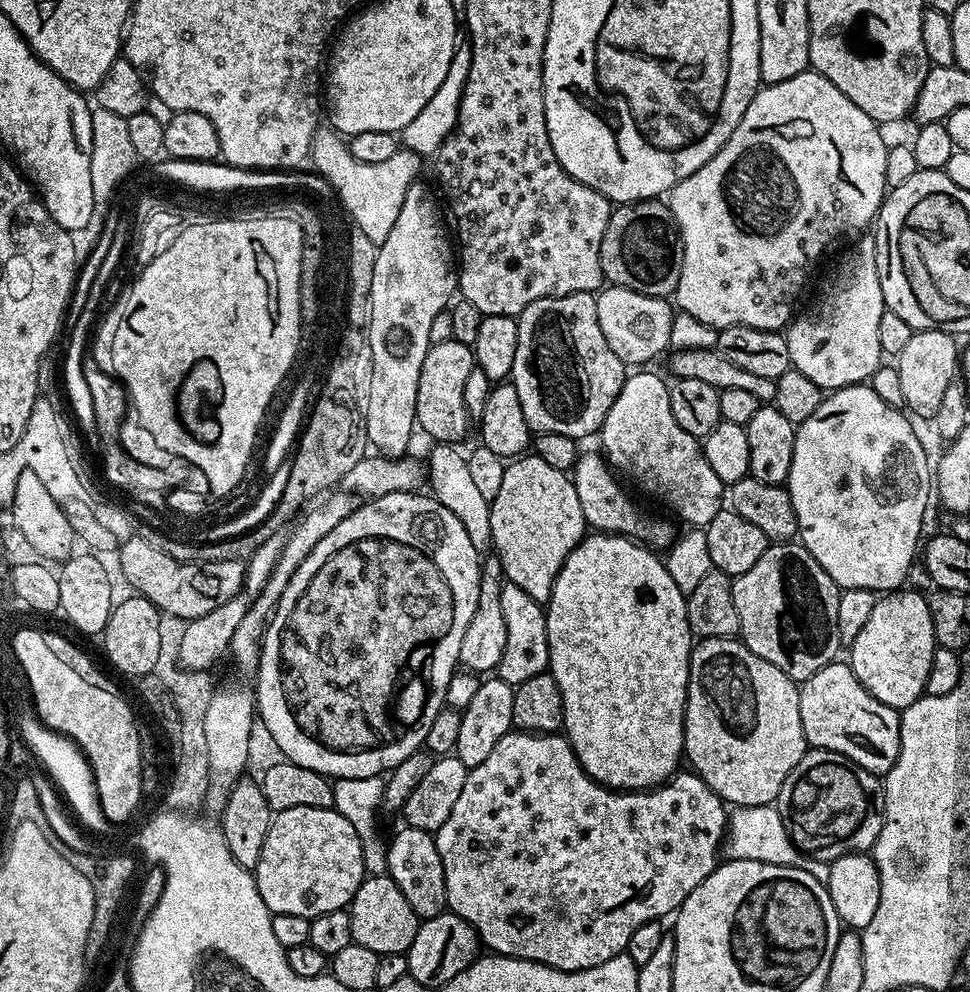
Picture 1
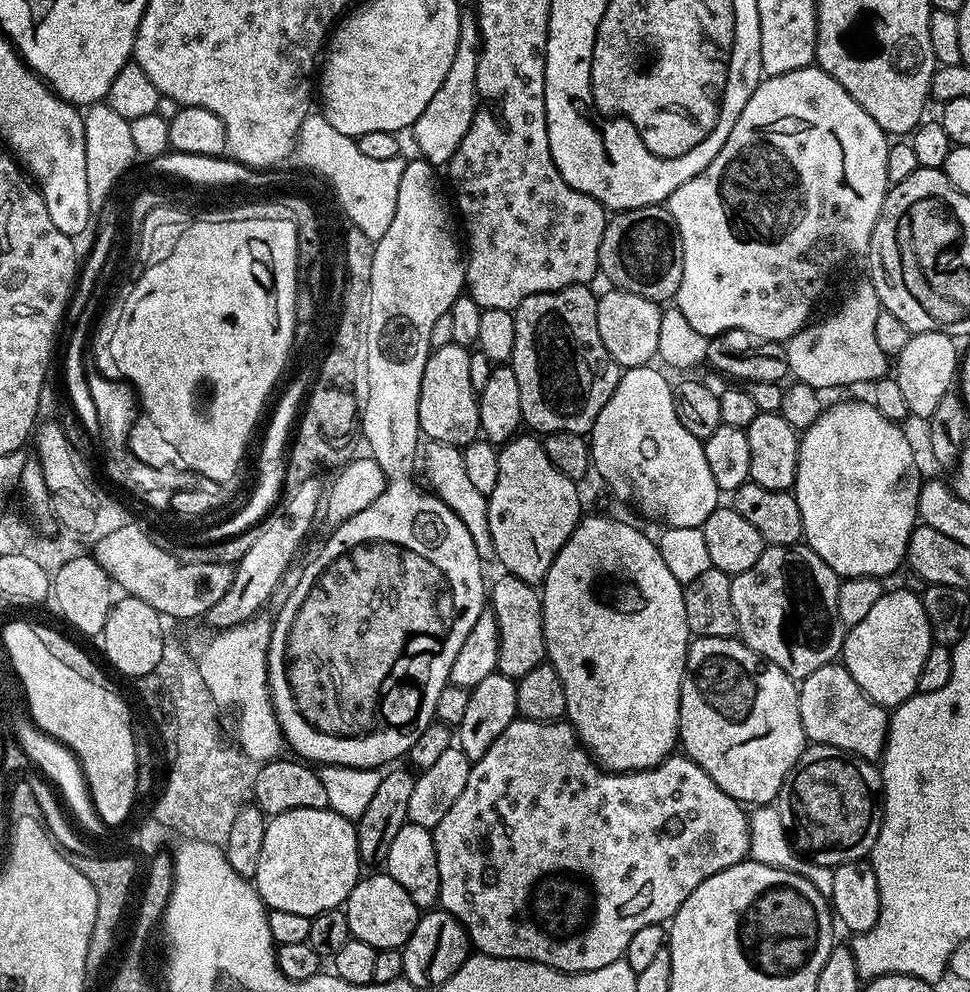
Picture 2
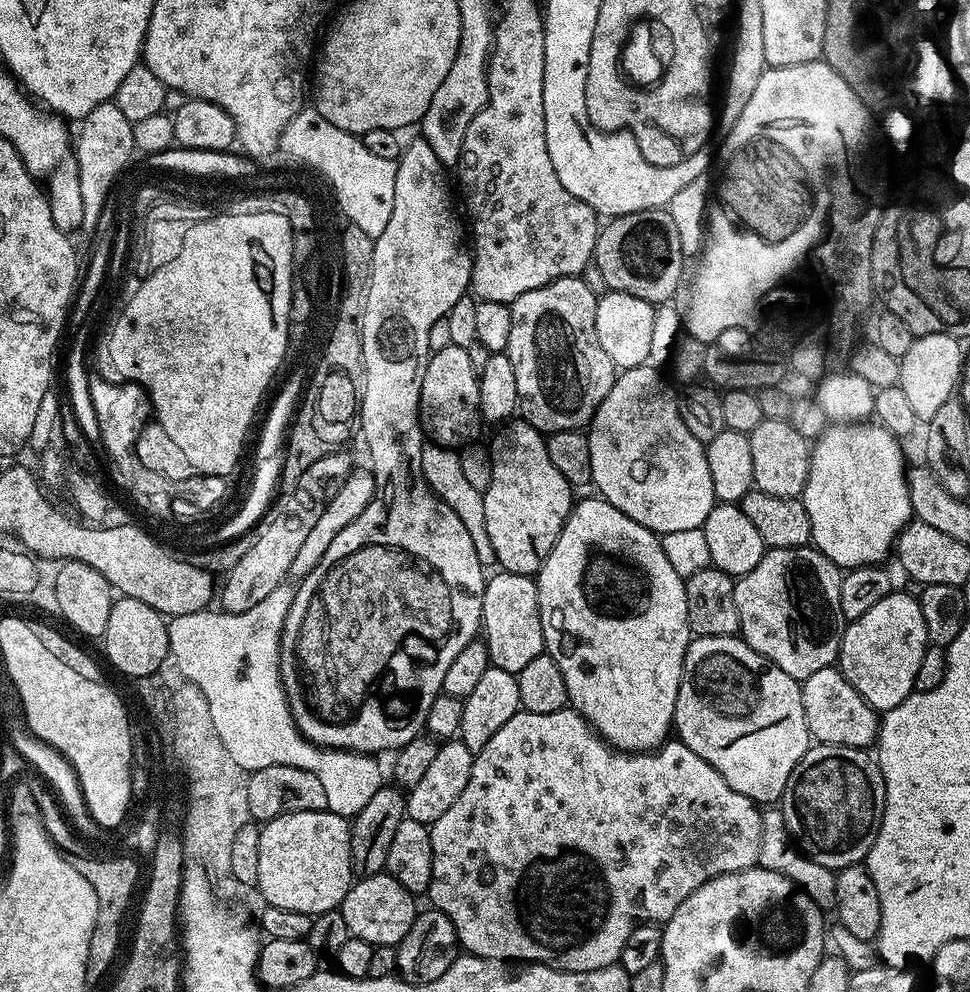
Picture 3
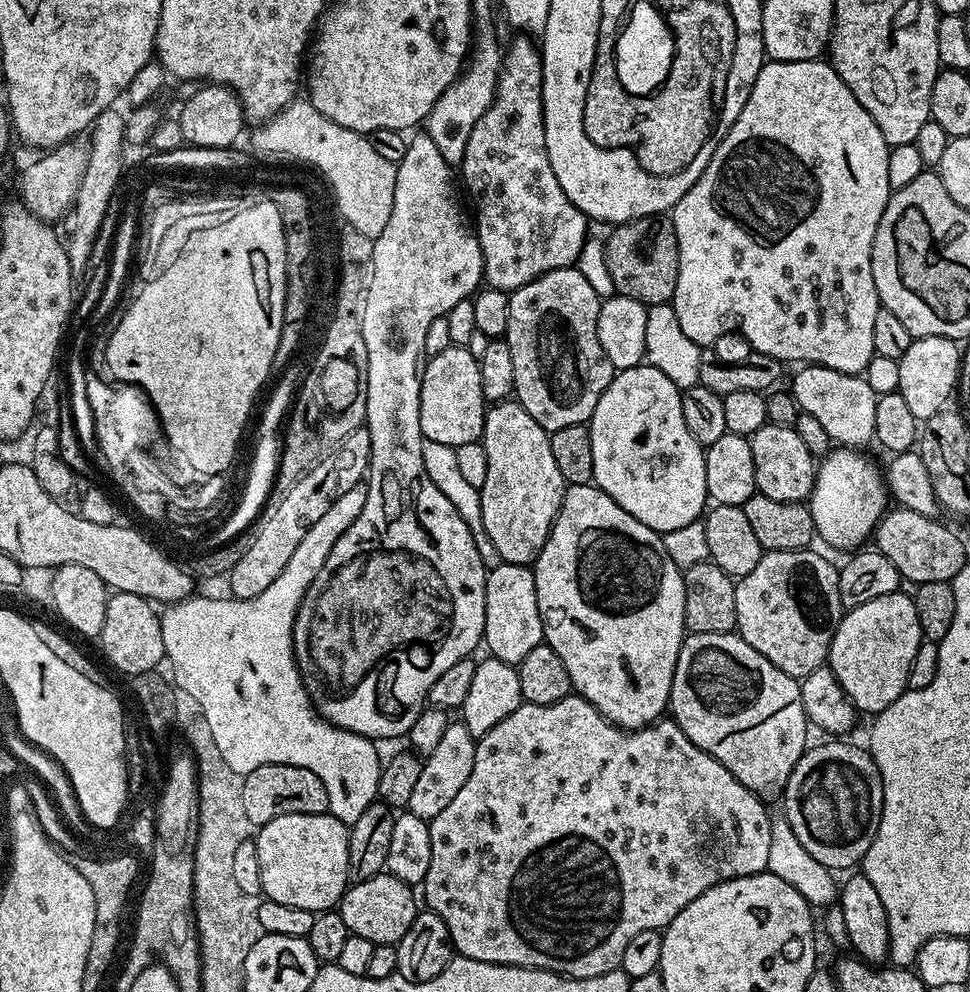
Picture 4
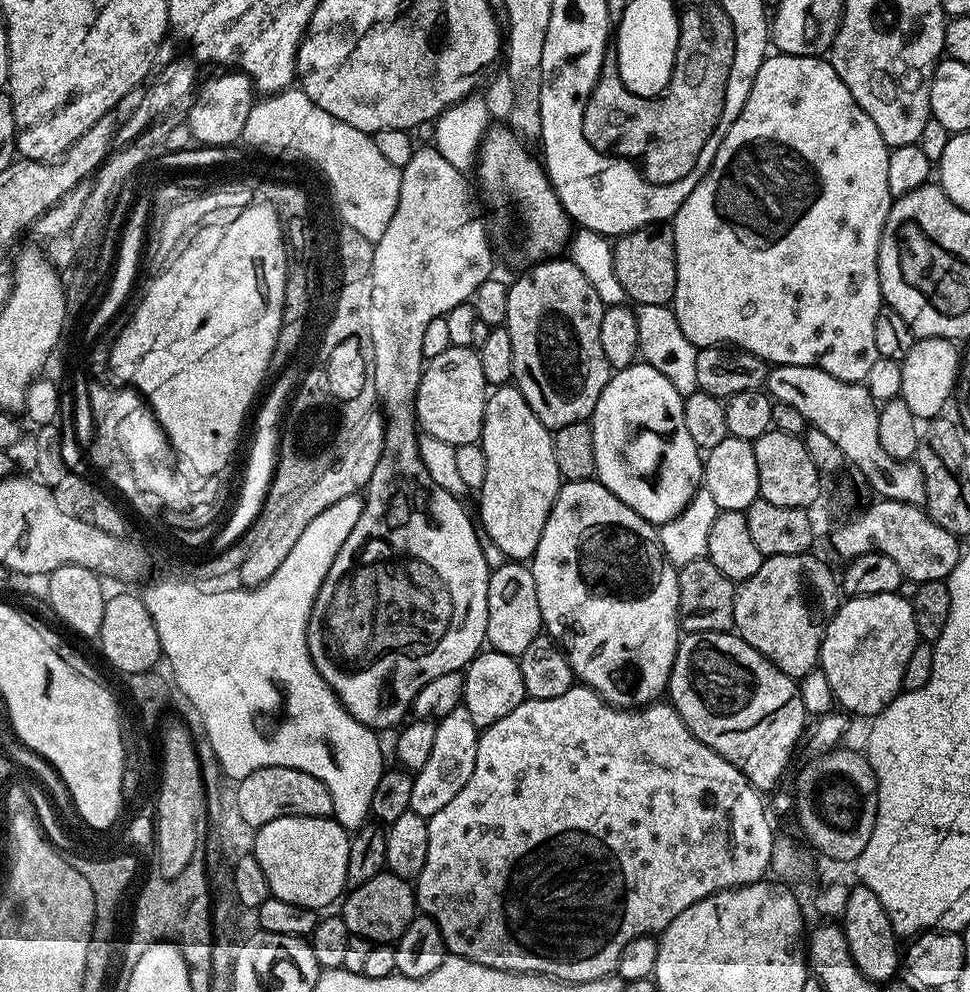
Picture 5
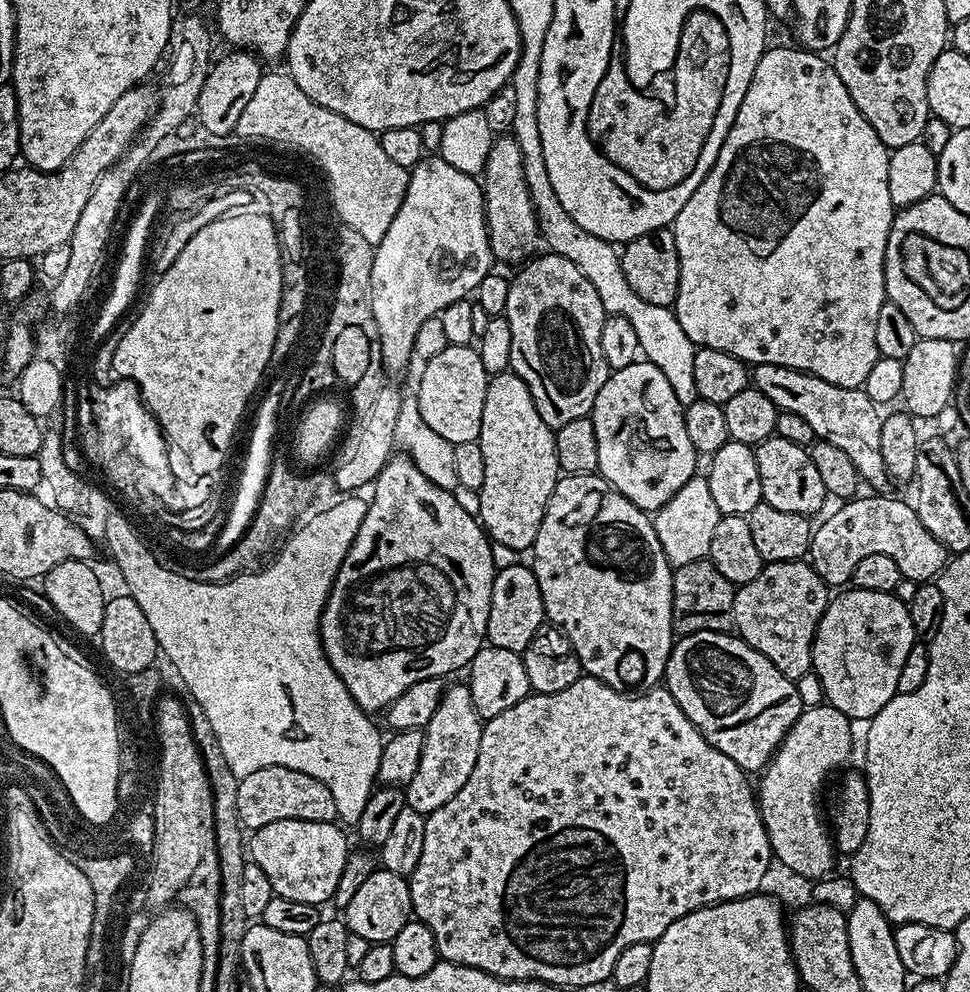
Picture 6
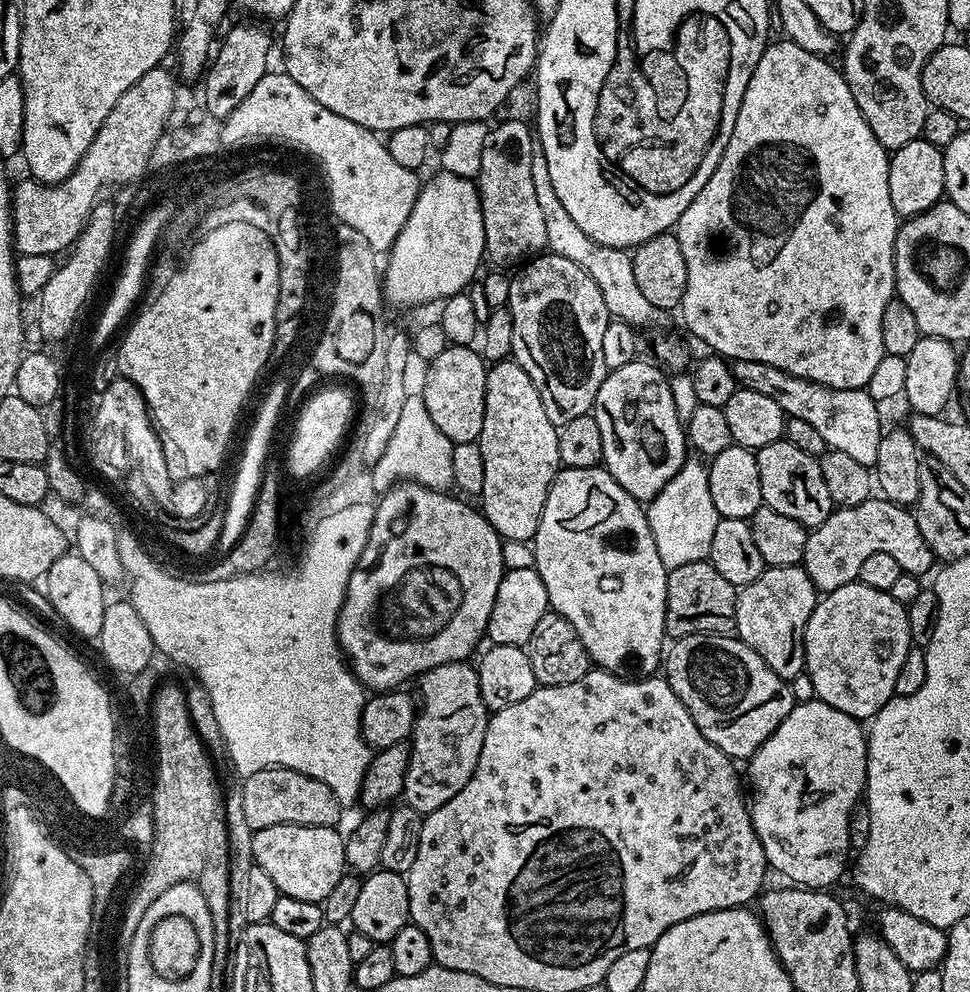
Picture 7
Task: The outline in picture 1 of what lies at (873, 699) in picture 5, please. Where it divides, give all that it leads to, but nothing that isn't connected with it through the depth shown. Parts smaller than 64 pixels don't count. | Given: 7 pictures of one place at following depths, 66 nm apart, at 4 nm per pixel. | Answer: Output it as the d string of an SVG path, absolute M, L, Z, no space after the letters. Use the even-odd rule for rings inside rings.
M897 590L877 599L866 626L862 626L850 646L850 667L858 682L878 702L903 710L925 695L926 674L930 674L930 662L937 646L928 596L915 590Z

